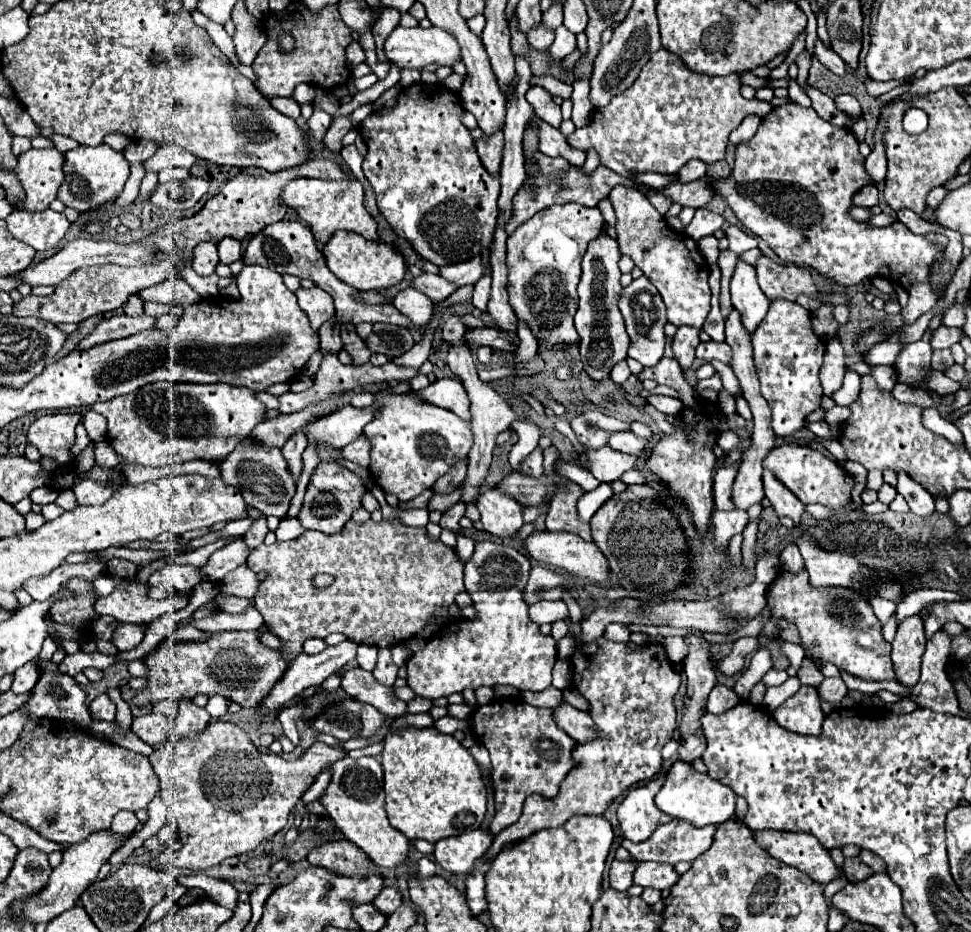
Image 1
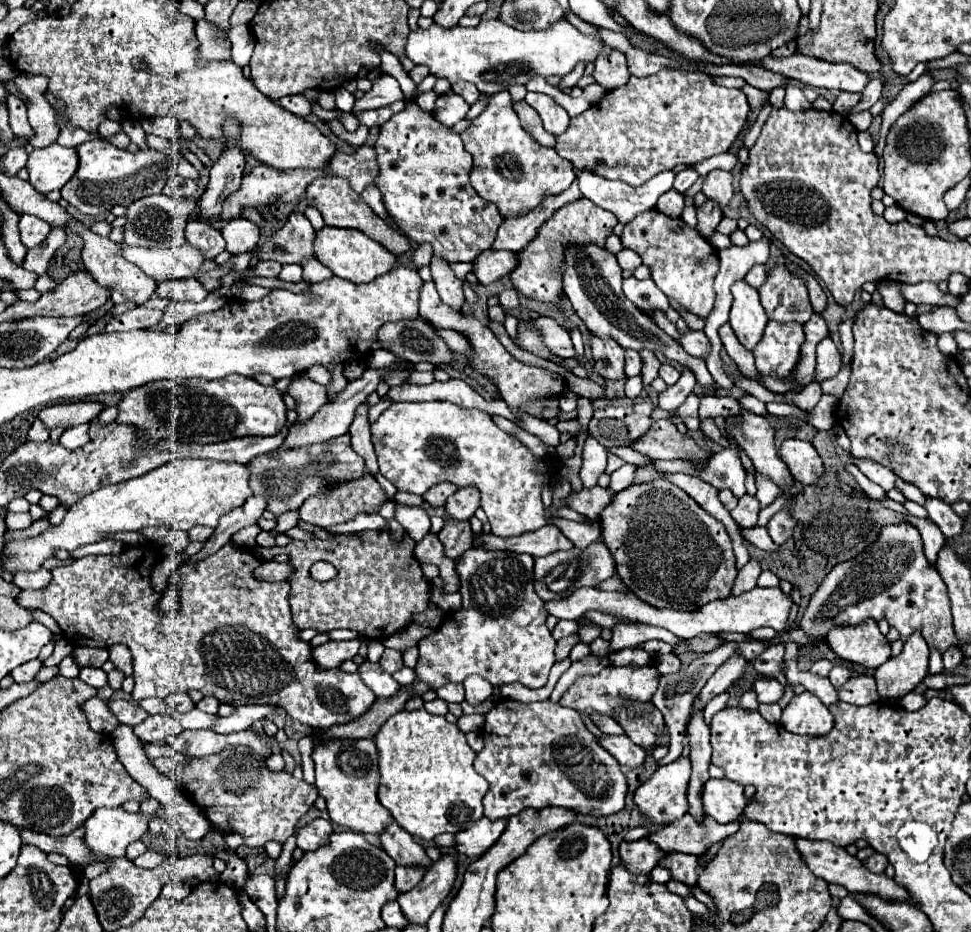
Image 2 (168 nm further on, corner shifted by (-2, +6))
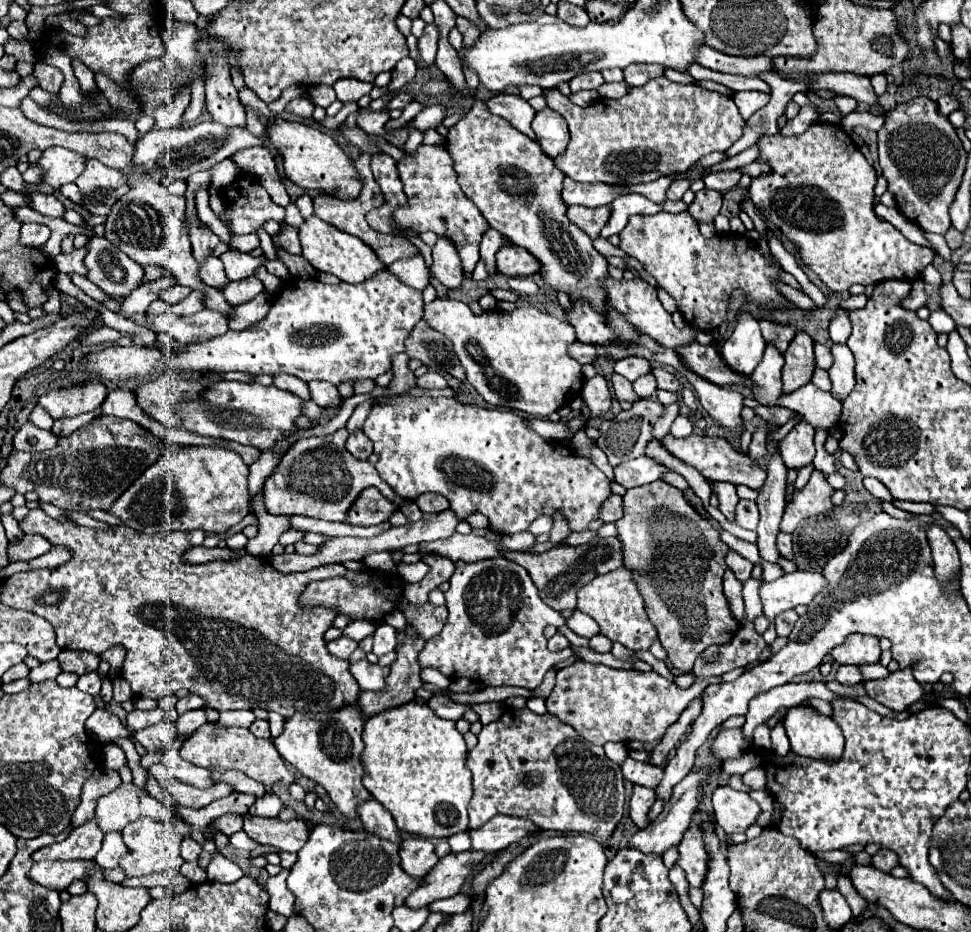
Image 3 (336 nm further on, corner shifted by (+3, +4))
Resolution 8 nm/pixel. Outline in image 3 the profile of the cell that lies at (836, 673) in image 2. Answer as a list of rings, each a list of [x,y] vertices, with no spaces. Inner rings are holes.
[[[841,665],[837,671],[837,681],[841,685],[857,685],[863,681],[861,669],[857,665]]]

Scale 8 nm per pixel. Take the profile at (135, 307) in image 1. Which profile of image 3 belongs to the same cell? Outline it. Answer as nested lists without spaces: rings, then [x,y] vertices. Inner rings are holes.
[[[93,237],[89,241],[85,265],[89,267],[87,279],[107,295],[119,295],[119,299],[137,289],[143,277],[141,265],[127,255],[121,255],[121,251],[117,251],[117,247],[113,247],[105,237]]]

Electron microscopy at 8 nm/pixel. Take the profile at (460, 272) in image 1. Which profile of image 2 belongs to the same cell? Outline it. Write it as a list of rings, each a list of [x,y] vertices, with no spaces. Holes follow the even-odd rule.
[[[486,249],[474,259],[474,275],[480,285],[488,285],[504,275],[508,275],[516,267],[516,253]]]

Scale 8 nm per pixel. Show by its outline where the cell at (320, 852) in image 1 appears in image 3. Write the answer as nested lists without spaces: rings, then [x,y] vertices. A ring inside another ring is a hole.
[[[243,815],[245,827],[243,831],[259,845],[271,845],[277,847],[281,851],[293,851],[297,853],[309,833],[307,833],[307,825],[303,821],[297,819],[289,819],[289,821],[281,821],[281,819],[263,819],[263,817],[253,817],[253,815]]]

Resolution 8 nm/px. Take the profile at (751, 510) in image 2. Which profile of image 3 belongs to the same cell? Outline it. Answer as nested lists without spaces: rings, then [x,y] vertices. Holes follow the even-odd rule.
[[[739,501],[735,523],[741,525],[741,527],[745,527],[745,529],[755,531],[755,527],[757,527],[757,523],[759,523],[757,515],[759,515],[759,511],[757,511],[755,501]]]

